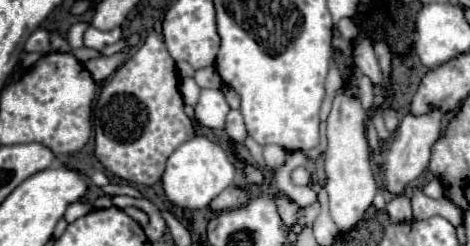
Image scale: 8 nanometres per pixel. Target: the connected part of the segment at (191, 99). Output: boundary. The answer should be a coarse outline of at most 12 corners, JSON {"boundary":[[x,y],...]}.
{"boundary":[[181,78],[185,104],[197,104],[199,90],[193,78]]}

